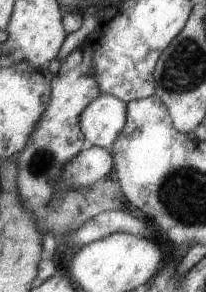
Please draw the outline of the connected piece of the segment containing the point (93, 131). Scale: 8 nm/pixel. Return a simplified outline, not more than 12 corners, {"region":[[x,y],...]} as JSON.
{"region":[[99,95],[80,117],[85,148],[111,152],[127,102]]}

